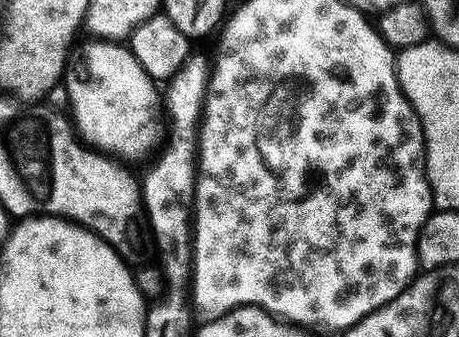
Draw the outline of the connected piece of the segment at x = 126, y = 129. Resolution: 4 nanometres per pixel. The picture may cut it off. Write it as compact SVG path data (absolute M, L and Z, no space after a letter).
M87 40L83 47L70 55L65 71L69 114L78 137L86 145L119 160L143 158L159 141L165 138L165 106L161 101L156 79L147 75L145 68L126 45L106 40Z

